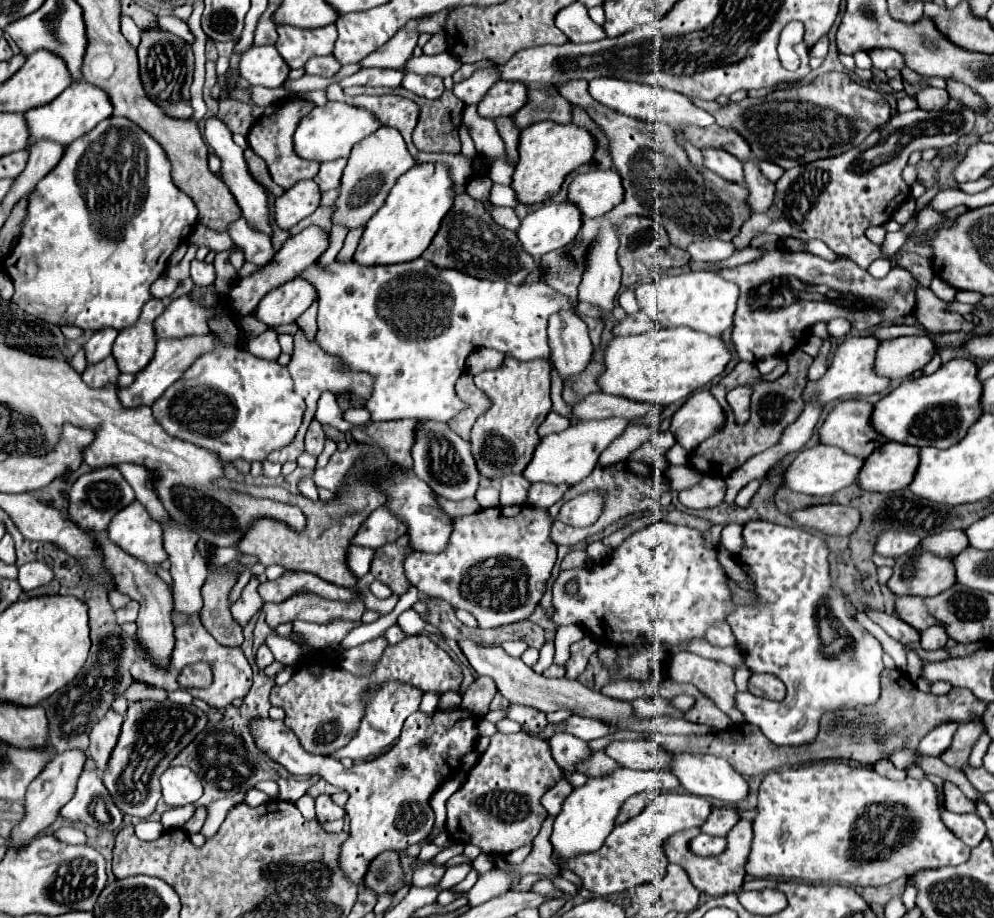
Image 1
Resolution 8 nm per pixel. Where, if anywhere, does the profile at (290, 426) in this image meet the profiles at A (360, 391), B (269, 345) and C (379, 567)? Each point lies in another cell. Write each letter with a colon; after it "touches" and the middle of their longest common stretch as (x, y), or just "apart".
A: touches (303, 415)
B: touches (257, 355)
C: apart

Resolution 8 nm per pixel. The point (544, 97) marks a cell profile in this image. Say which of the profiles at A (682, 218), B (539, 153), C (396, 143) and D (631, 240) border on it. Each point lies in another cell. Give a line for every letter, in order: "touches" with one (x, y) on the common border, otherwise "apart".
A: touches (565, 97)
B: touches (545, 120)
C: apart
D: apart

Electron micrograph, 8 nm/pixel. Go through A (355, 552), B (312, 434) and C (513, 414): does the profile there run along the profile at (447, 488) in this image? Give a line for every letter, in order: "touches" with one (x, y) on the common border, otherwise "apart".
A: apart
B: apart
C: touches (474, 459)

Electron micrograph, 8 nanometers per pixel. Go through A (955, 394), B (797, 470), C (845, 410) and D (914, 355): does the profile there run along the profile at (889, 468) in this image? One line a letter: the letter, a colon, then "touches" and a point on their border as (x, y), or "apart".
A: touches (903, 443)
B: touches (859, 471)
C: touches (874, 450)
D: apart

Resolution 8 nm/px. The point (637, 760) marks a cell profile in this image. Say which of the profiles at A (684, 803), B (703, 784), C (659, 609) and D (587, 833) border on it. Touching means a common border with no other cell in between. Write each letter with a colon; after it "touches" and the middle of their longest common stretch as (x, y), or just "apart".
A: apart
B: touches (671, 761)
C: apart
D: touches (645, 769)

